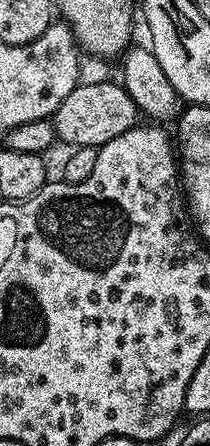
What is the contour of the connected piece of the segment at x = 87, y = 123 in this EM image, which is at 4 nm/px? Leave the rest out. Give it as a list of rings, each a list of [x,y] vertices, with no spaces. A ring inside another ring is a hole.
[[[81,82],[57,107],[52,121],[58,141],[66,140],[69,146],[98,149],[102,144],[111,142],[111,138],[119,138],[119,134],[131,130],[138,123],[137,116],[139,117],[137,105],[125,93],[120,83],[85,84]]]

